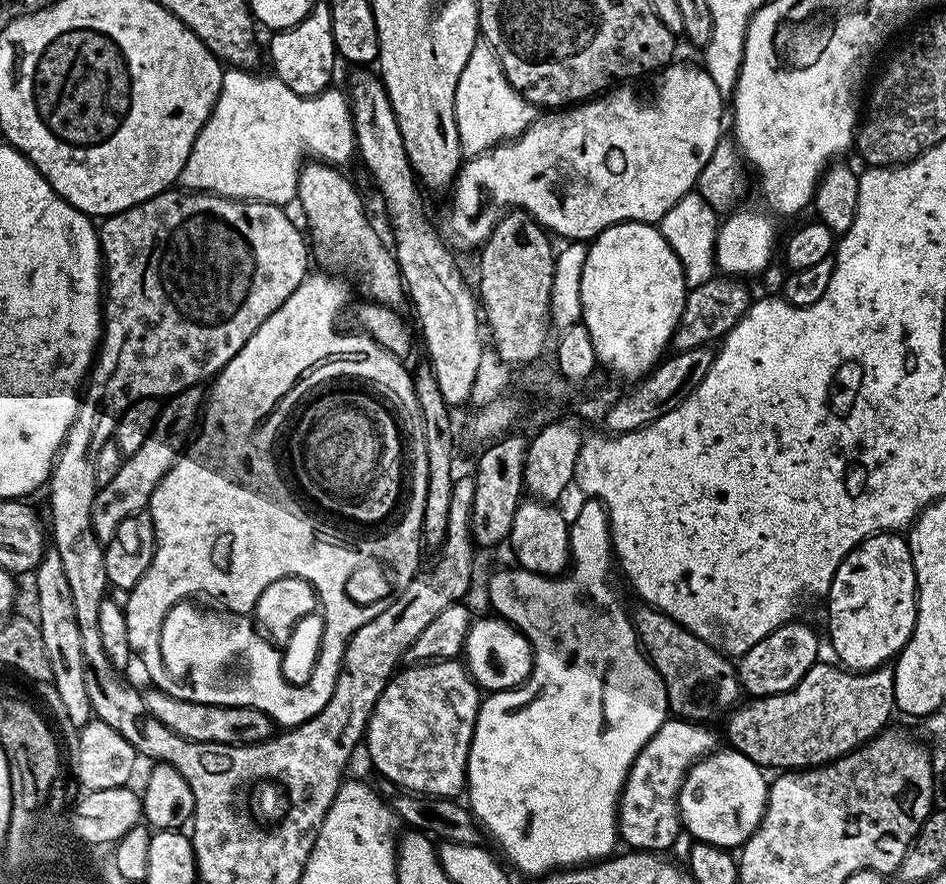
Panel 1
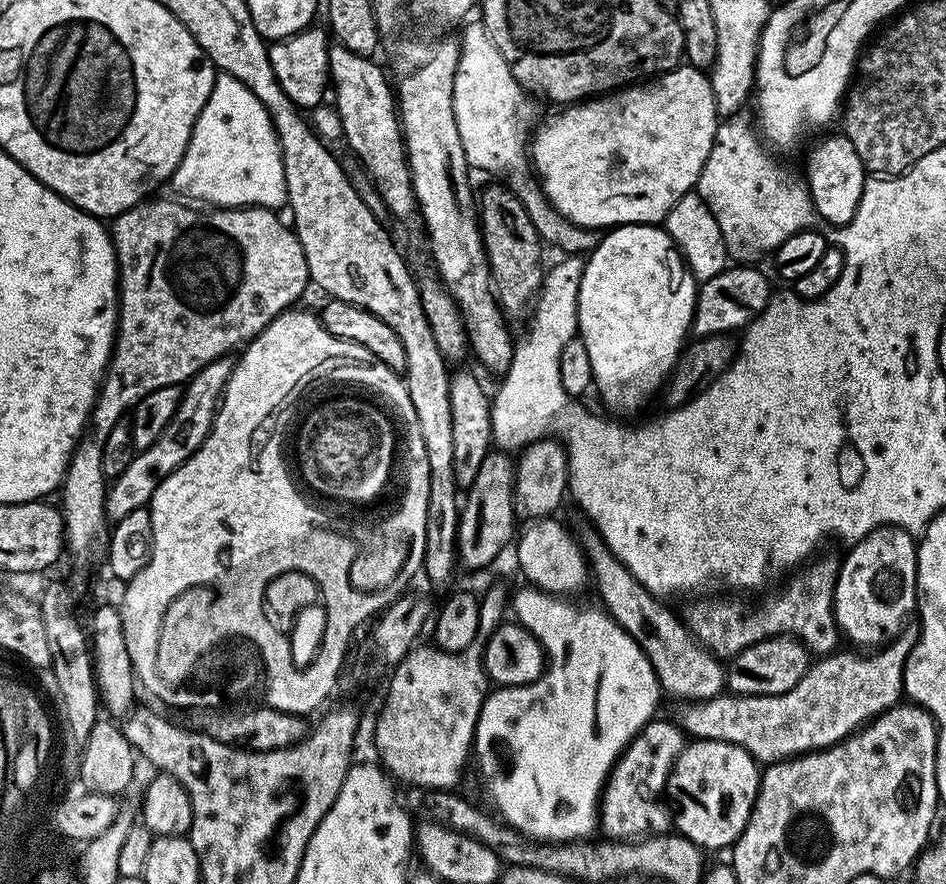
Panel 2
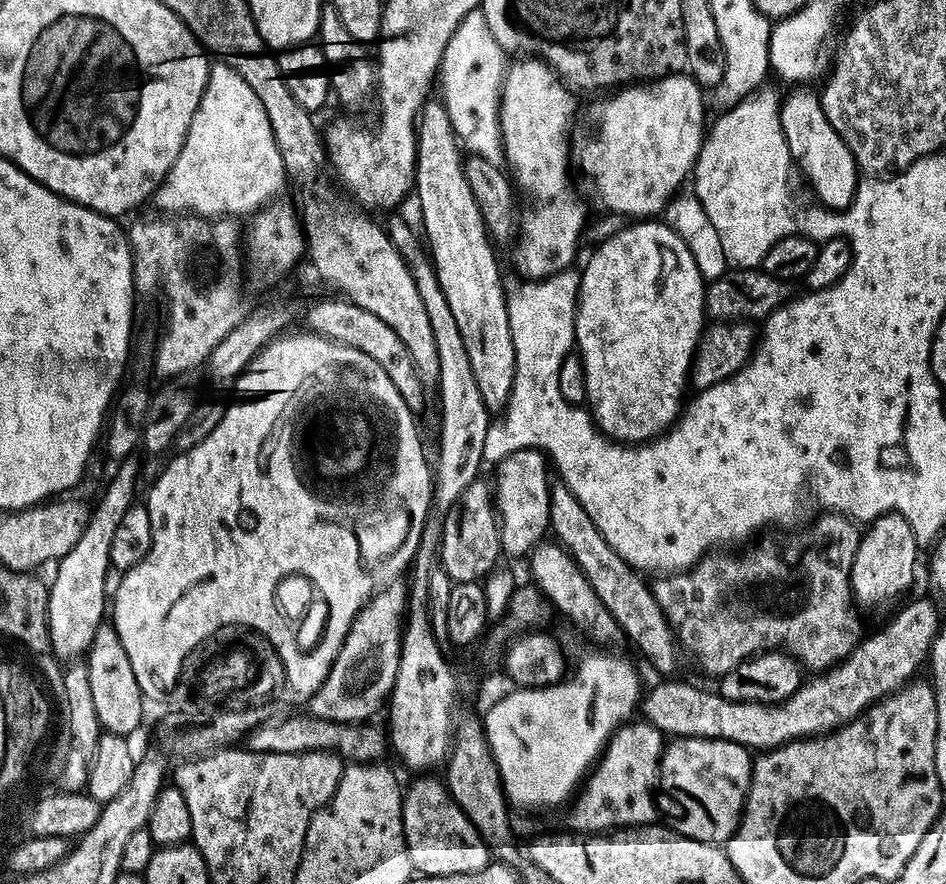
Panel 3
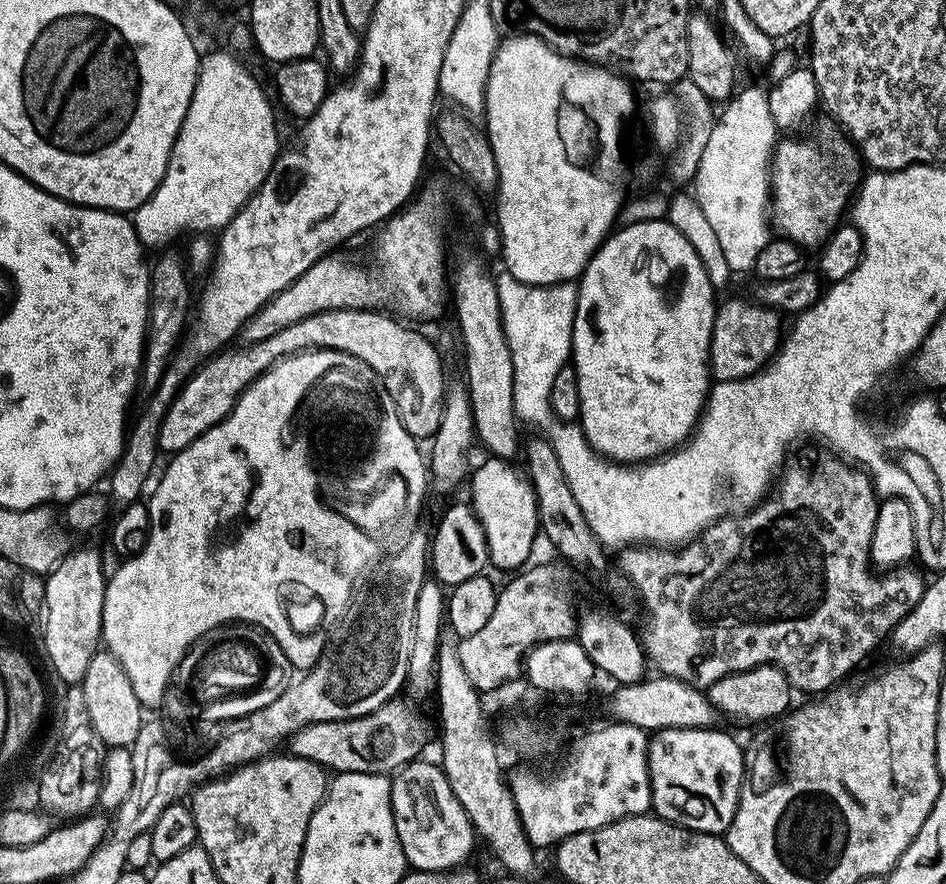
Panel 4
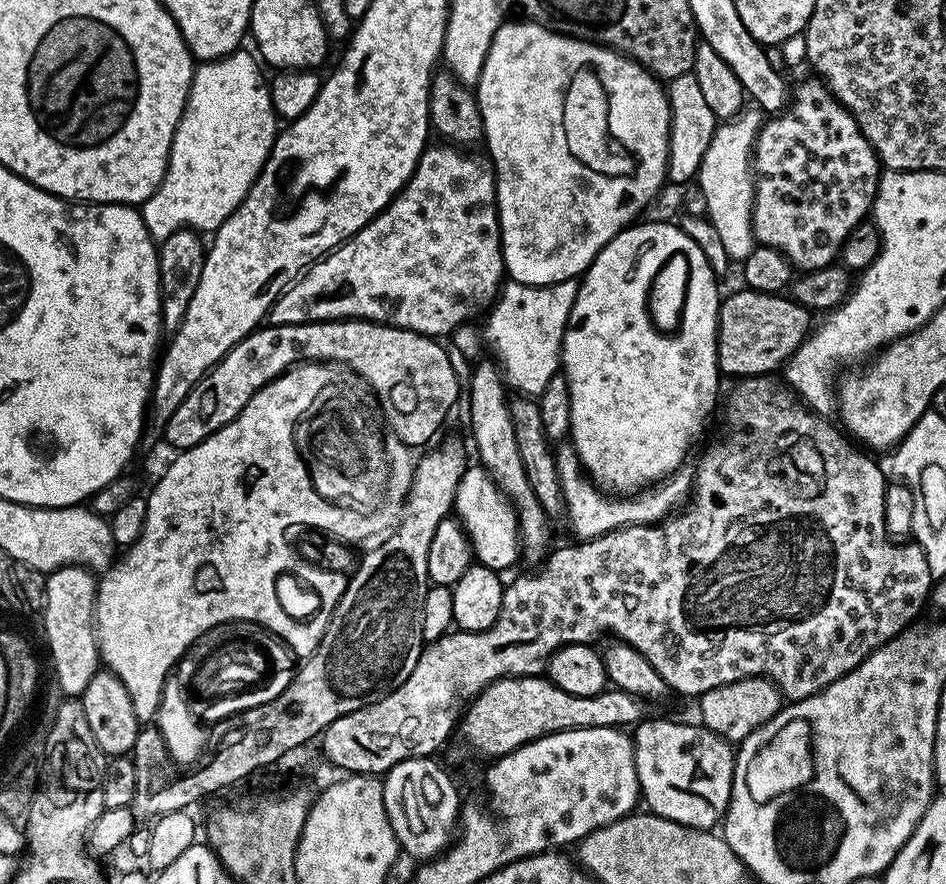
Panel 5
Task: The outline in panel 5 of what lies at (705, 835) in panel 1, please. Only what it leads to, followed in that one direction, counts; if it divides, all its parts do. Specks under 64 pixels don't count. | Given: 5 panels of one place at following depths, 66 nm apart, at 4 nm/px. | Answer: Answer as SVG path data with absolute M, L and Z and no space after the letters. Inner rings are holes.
M645 718L631 733L638 782L647 811L691 828L712 830L723 821L728 811L734 748L699 723L679 724L676 720Z

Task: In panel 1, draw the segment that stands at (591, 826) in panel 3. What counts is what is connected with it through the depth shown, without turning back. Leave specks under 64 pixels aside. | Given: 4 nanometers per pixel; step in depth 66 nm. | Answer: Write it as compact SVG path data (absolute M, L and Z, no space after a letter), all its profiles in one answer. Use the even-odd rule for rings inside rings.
M669 718L664 725L656 731L654 736L642 746L642 750L634 758L624 782L624 789L620 791L620 806L616 809L616 822L618 836L624 840L629 849L638 852L667 853L667 848L676 840L676 835L682 832L680 823L680 806L678 797L684 776L697 760L707 756L709 752L717 751L716 736L711 732L709 725L704 722L693 722L679 718Z

